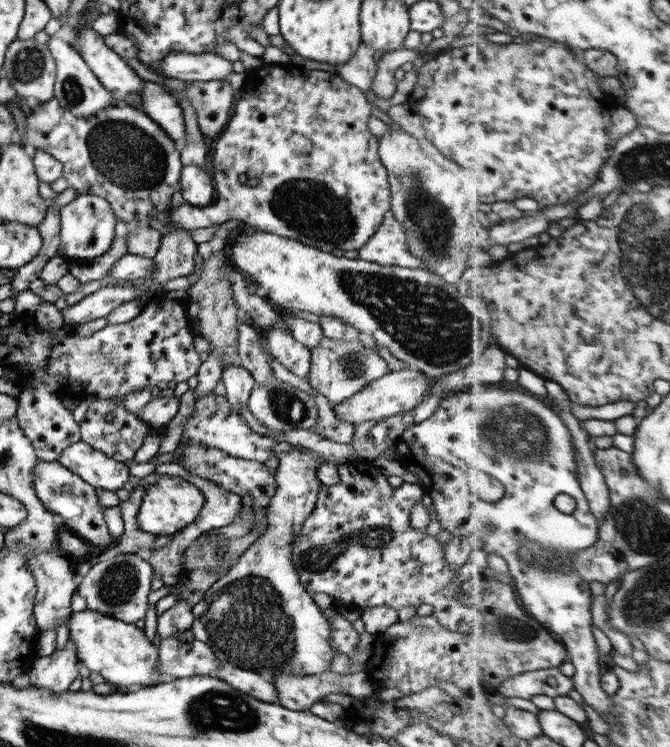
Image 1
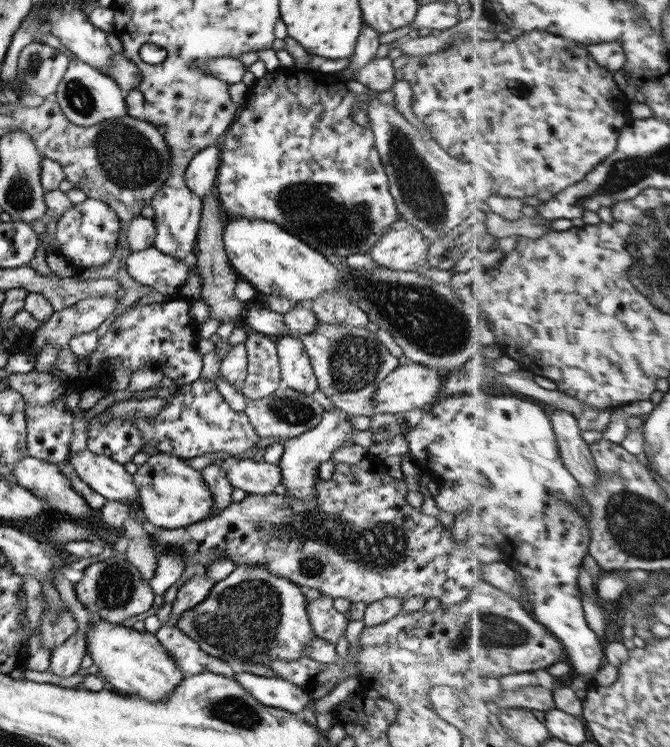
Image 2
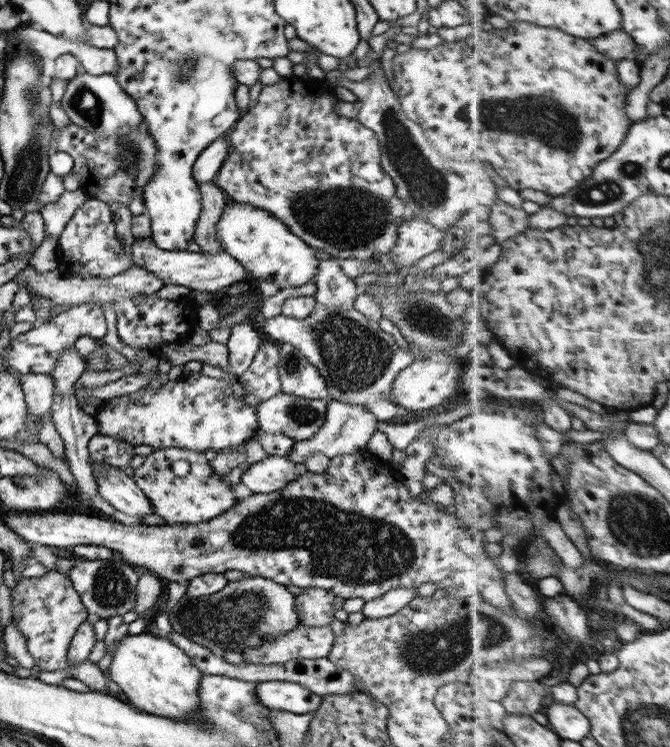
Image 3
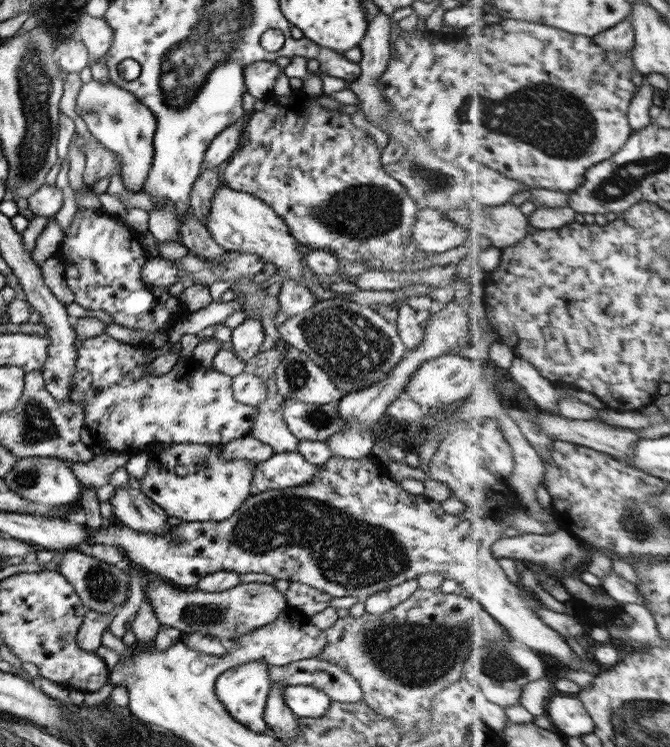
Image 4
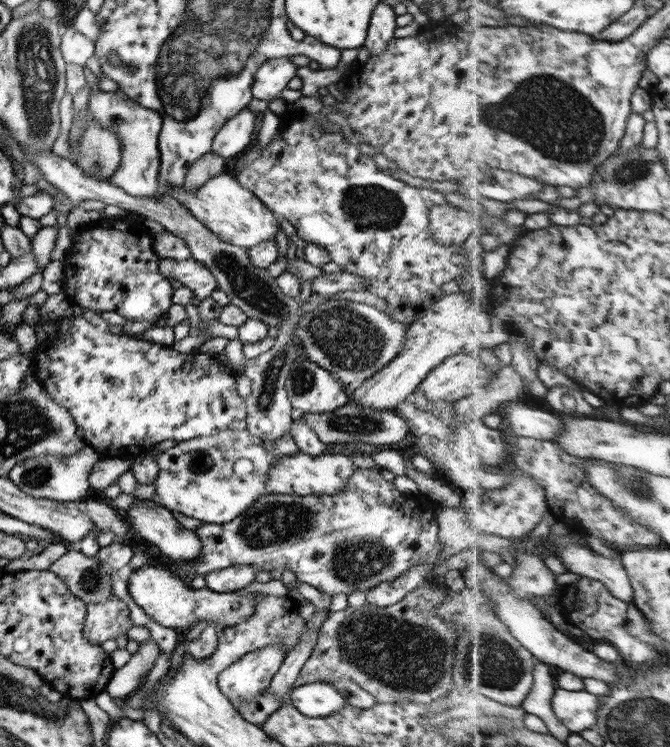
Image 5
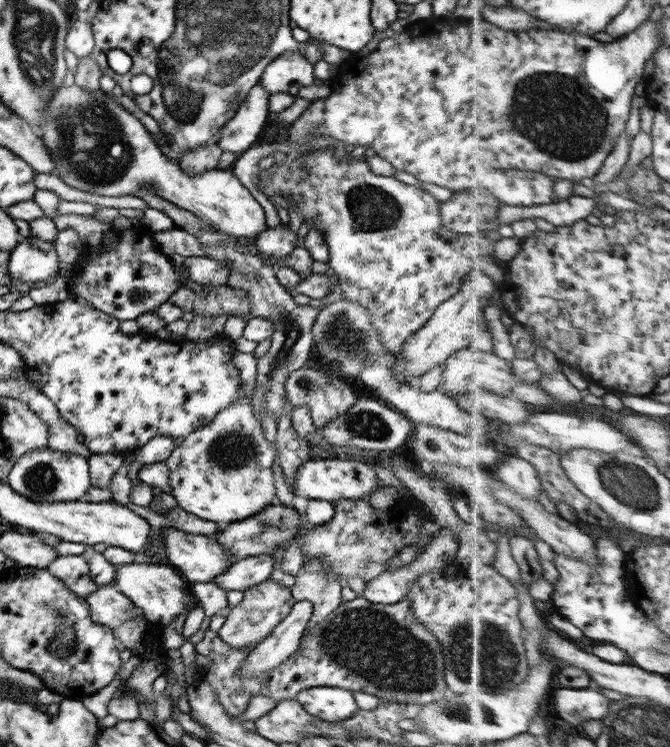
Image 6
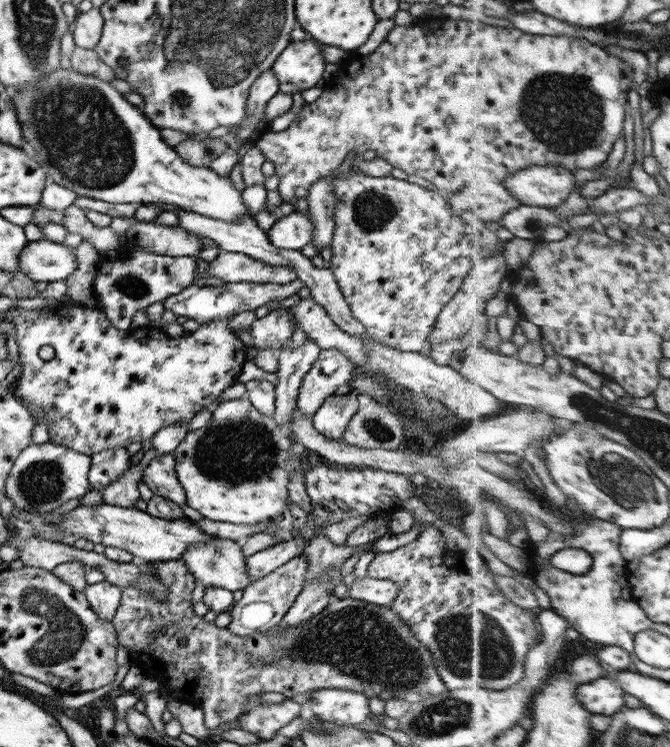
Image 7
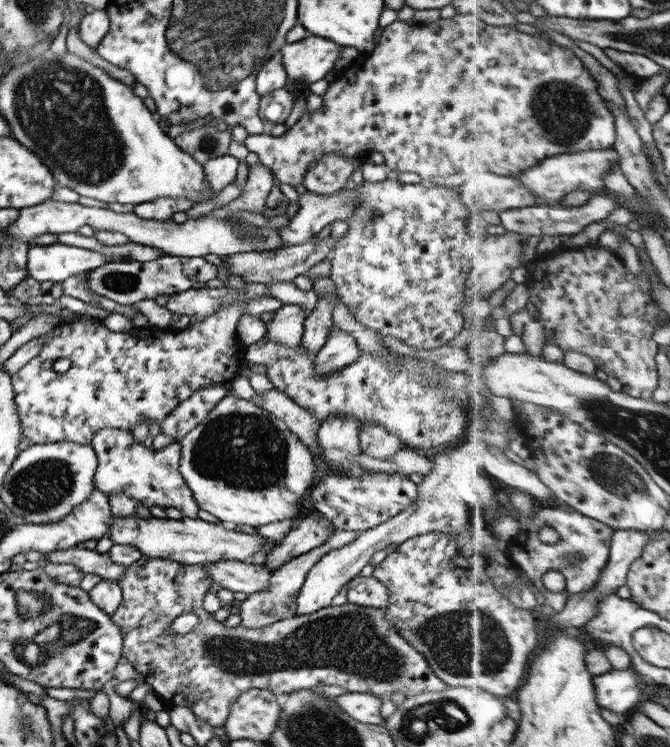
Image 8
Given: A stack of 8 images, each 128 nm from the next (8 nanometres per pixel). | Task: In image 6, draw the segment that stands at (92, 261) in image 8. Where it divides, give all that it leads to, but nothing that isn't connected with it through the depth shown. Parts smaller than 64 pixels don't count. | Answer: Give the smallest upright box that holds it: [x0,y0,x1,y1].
[8,236,59,283]

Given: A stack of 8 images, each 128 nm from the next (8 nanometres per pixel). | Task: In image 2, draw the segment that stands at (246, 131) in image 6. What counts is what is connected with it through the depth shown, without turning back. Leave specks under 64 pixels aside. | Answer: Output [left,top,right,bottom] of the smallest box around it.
[183,144,219,198]

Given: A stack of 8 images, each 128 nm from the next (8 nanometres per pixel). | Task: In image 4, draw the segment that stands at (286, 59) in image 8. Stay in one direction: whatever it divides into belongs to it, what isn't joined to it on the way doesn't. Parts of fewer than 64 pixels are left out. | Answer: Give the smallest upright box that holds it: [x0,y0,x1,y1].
[243,61,282,100]

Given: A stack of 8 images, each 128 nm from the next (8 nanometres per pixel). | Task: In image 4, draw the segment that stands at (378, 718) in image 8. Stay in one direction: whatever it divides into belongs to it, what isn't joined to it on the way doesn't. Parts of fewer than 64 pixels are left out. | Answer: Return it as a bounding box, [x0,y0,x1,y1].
[283,685,330,718]

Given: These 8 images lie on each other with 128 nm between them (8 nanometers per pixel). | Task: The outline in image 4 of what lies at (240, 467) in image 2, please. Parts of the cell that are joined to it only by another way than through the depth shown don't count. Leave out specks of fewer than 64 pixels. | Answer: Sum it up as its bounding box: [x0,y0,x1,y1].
[251,451,321,495]

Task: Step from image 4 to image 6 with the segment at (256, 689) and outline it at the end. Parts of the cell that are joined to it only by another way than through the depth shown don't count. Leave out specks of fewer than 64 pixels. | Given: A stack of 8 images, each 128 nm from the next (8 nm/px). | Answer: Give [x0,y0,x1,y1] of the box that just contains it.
[239,601,313,677]

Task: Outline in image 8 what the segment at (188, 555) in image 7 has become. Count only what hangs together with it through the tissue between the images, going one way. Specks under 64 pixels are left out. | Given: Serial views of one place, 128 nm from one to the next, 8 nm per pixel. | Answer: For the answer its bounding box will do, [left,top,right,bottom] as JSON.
[203,560,271,595]

